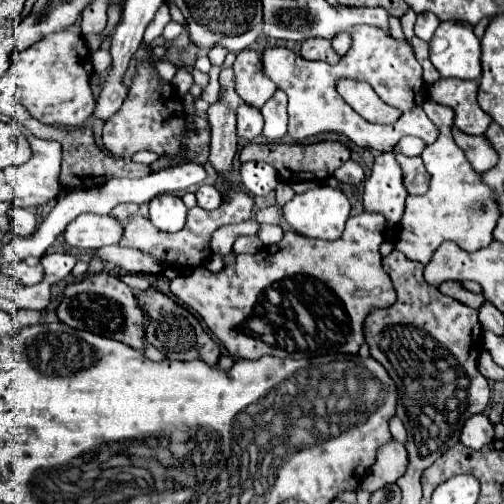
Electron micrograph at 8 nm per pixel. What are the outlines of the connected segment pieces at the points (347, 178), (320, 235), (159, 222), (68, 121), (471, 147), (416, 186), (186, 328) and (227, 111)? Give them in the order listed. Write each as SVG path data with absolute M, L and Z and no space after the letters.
M348 159L342 167L338 167L338 171L334 171L334 177L336 177L336 179L340 179L342 183L358 185L358 183L364 179L364 169L362 169L356 161Z
M320 185L314 189L308 189L304 193L294 195L294 199L290 199L284 207L284 221L300 235L304 237L314 237L314 239L338 239L338 235L342 235L344 231L344 223L350 215L350 201L348 197L338 191L332 189L330 185Z
M158 195L150 201L150 221L160 231L178 231L186 223L186 205L178 195Z
M58 31L40 39L26 51L12 53L10 71L16 75L18 99L30 111L32 117L46 125L82 127L94 111L94 97L90 87L92 63L90 49L82 35L72 31Z
M454 127L452 131L454 141L458 143L460 149L464 149L468 161L472 163L472 167L476 171L488 171L498 163L498 153L494 151L494 147L490 145L490 141L482 135L482 137L474 137L474 135L466 135L462 131L458 131Z
M396 155L396 161L400 163L404 171L404 183L406 191L410 195L424 195L428 191L428 171L424 169L424 163L420 157L406 157L406 155Z
M148 287L144 291L134 291L134 297L140 305L140 309L146 313L146 341L154 345L158 351L162 351L168 359L178 361L190 361L190 359L202 359L208 365L216 365L220 357L220 347L210 339L210 335L202 329L200 321L182 305L178 305L174 299L158 291L156 287Z
M222 67L220 71L220 93L222 99L212 103L206 111L206 117L212 125L212 145L210 145L210 163L220 177L226 177L232 169L232 159L236 155L236 107L240 97L236 93L234 69Z

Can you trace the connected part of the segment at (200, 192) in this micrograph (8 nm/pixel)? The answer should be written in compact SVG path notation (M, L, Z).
M202 185L196 189L196 199L198 199L198 207L202 209L218 209L222 203L220 193L214 189L214 185Z

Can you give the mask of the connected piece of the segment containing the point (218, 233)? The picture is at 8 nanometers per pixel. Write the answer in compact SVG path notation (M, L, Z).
M248 219L248 221L242 221L242 223L236 223L236 225L224 225L220 229L216 229L212 233L212 239L210 239L210 249L212 251L218 251L222 255L228 255L232 251L232 243L242 237L242 235L256 235L258 231L258 223L254 223L254 219Z

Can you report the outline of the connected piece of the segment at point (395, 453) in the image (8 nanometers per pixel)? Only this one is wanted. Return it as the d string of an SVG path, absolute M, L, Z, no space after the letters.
M398 441L386 443L378 449L376 463L366 477L366 483L362 483L362 489L366 491L378 491L390 483L396 483L408 467L408 453L406 447Z

